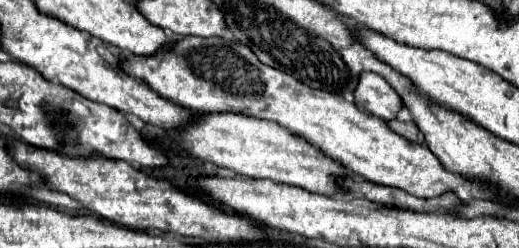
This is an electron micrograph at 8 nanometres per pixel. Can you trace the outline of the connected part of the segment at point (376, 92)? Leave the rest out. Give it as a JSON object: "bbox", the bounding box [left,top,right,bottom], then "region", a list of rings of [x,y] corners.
{"bbox":[355,72,403,122],"region":[[[375,72],[361,74],[359,84],[355,88],[355,104],[367,114],[383,118],[385,122],[393,120],[403,108],[399,94],[389,86],[385,78]]]}

